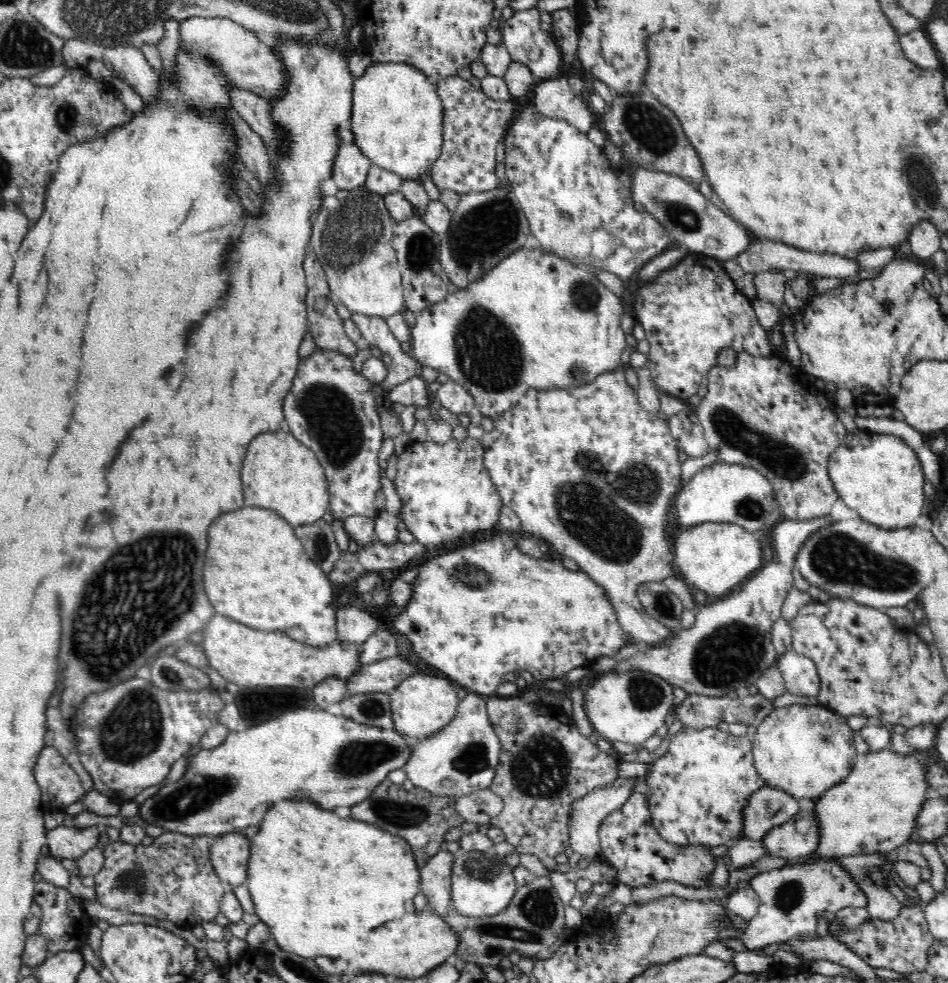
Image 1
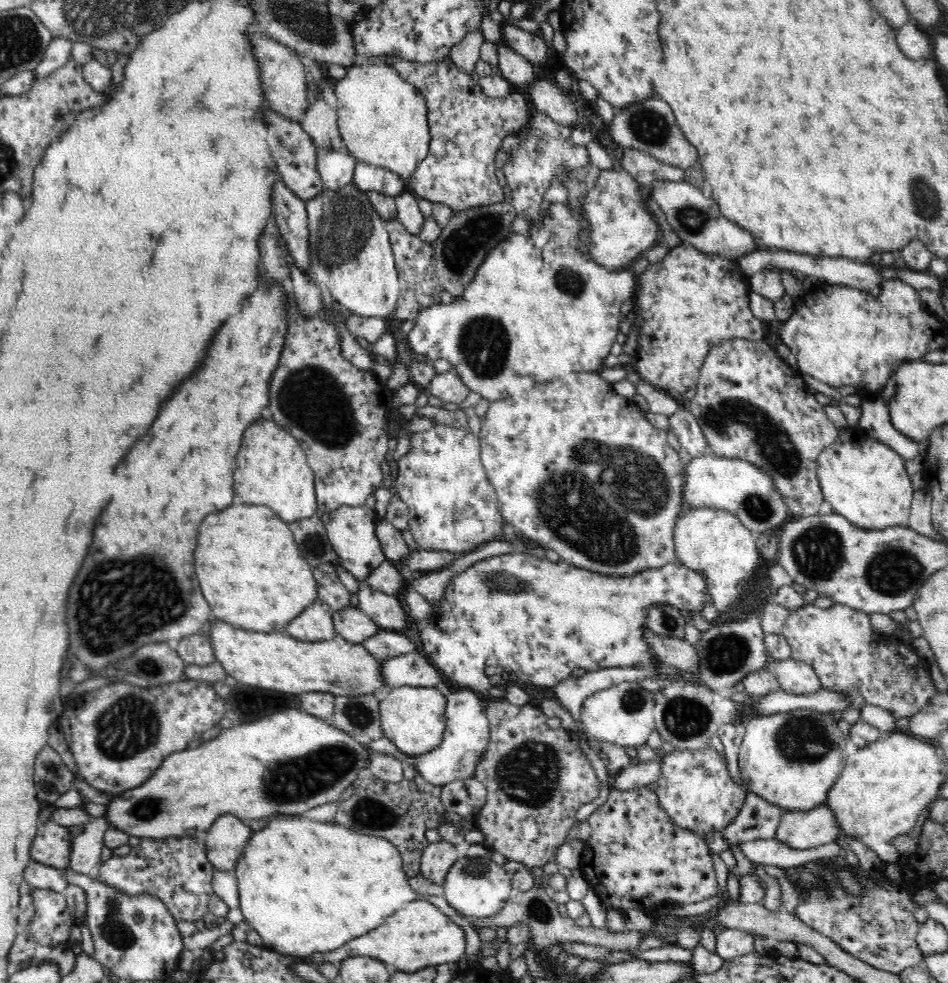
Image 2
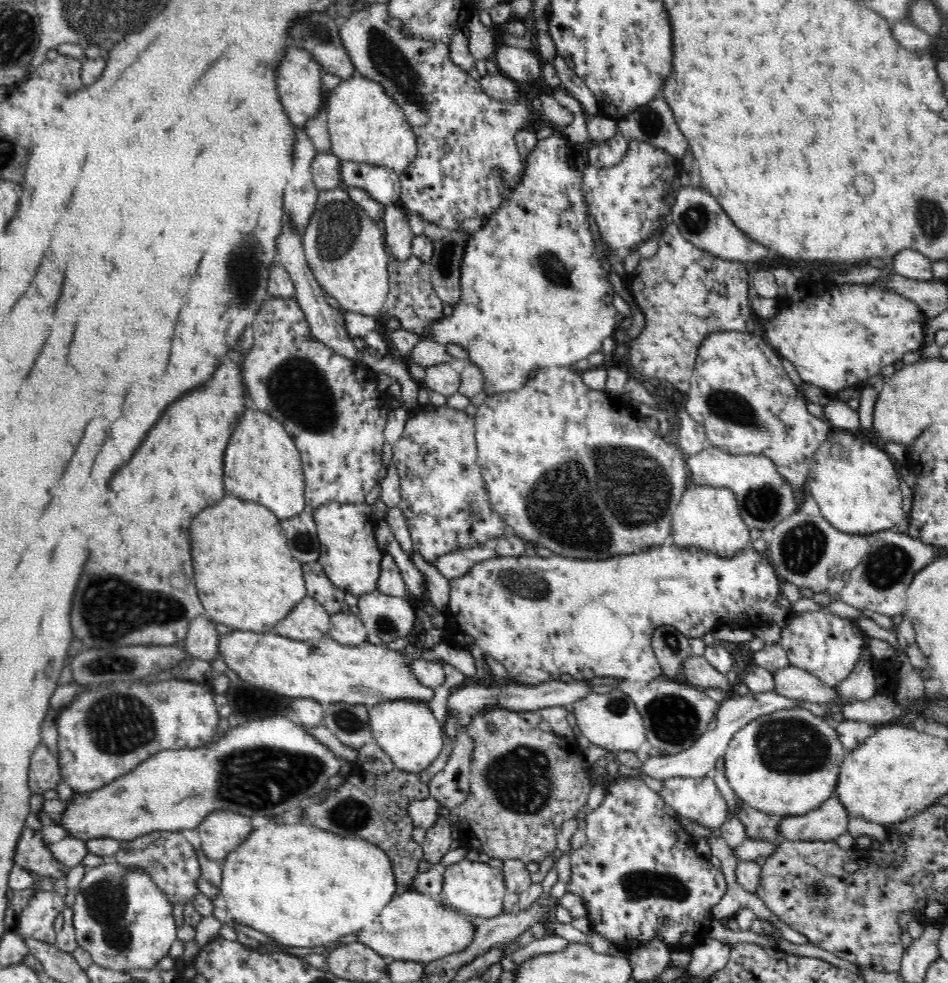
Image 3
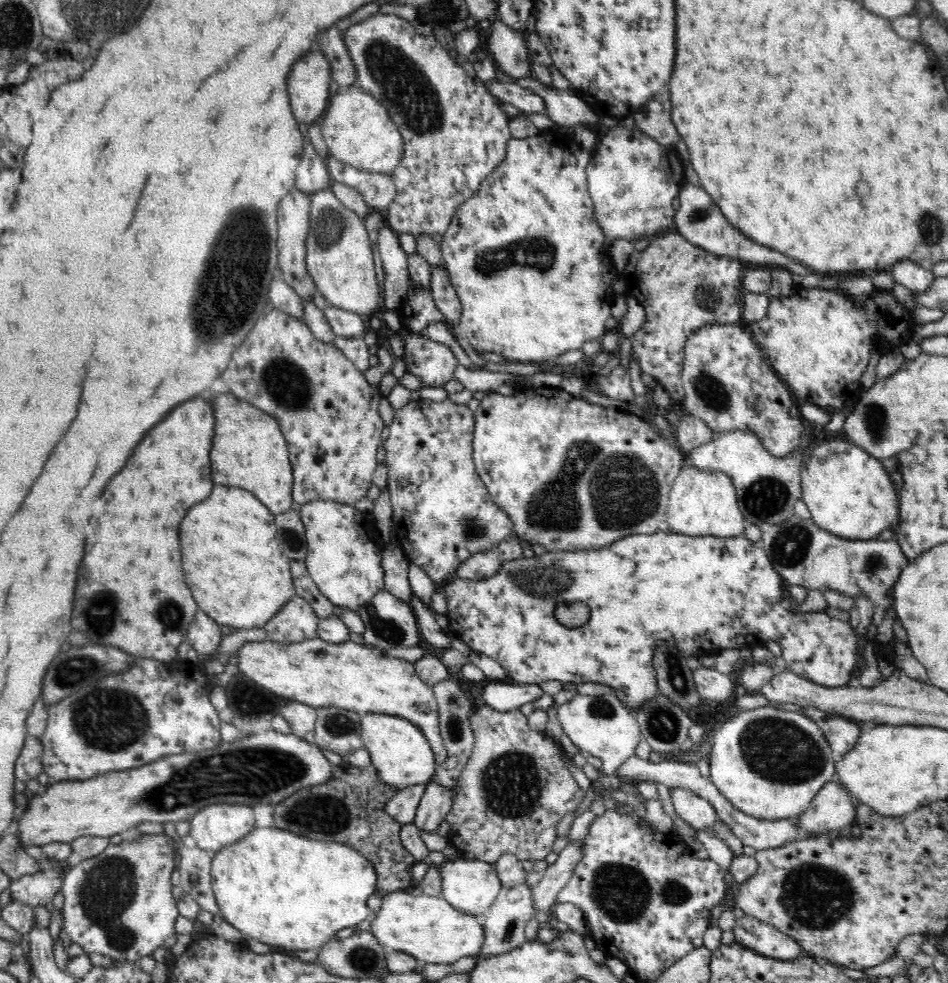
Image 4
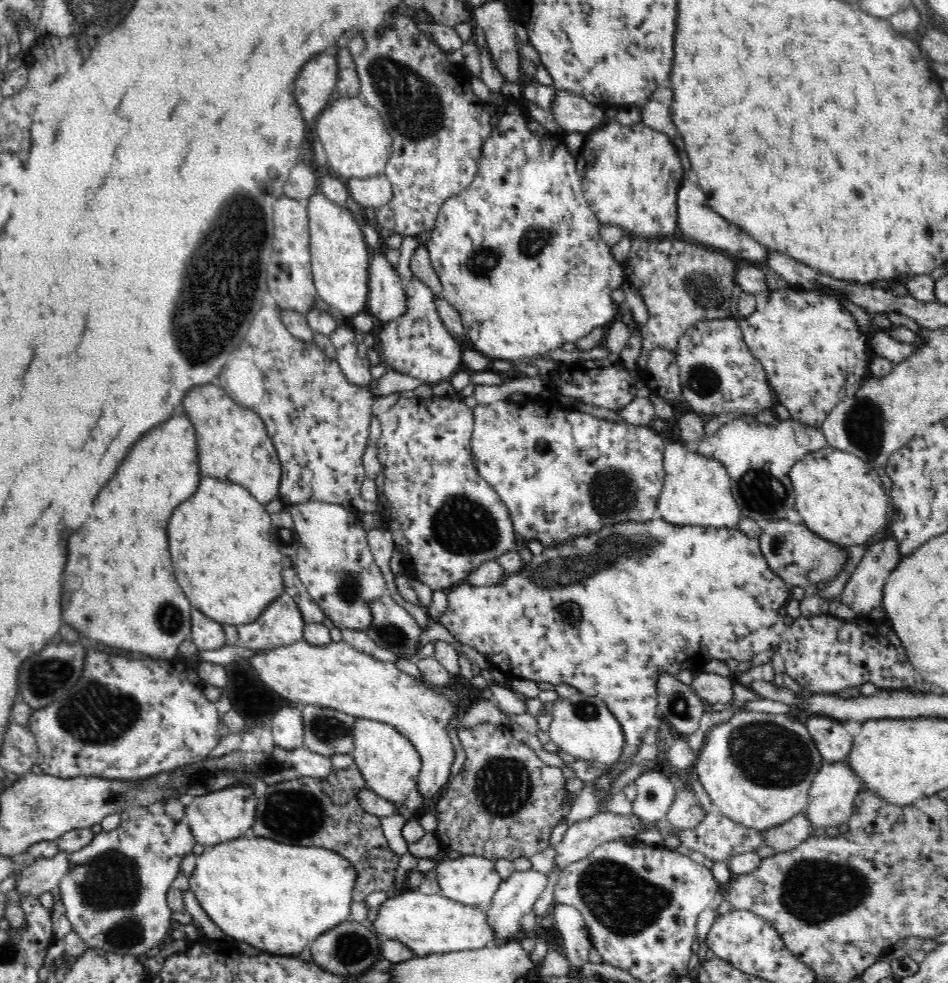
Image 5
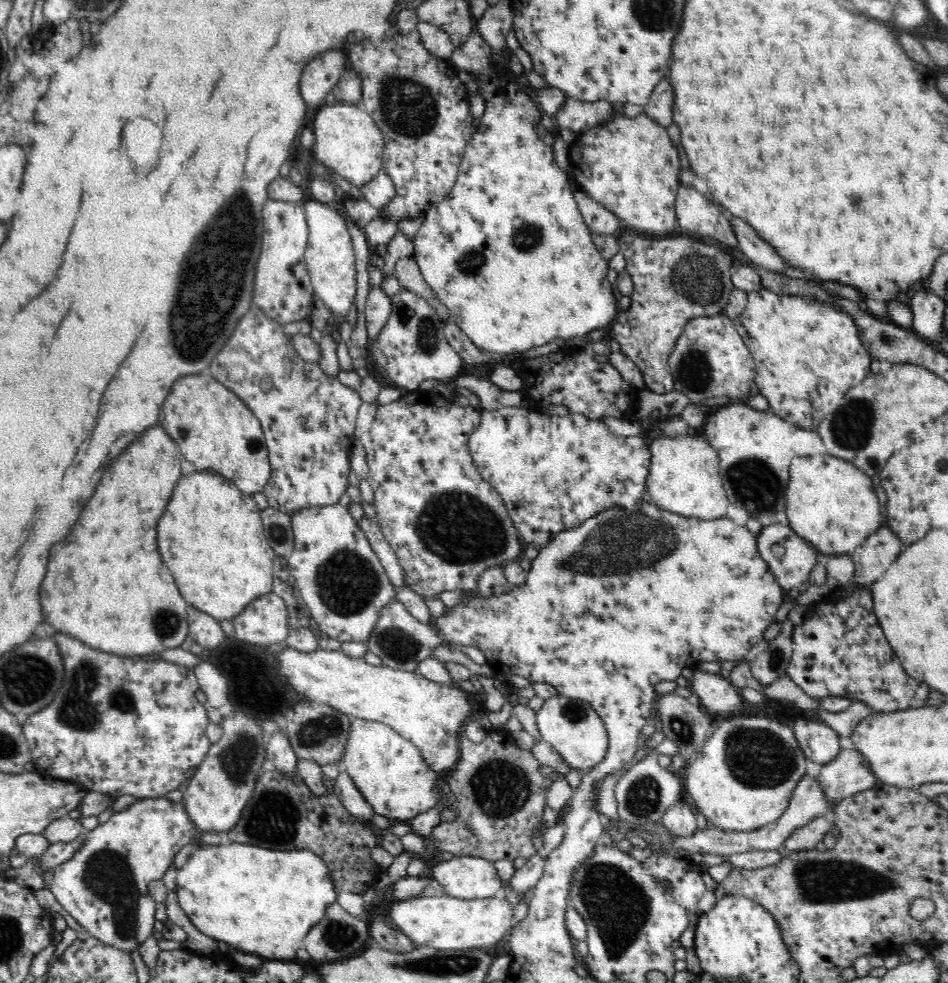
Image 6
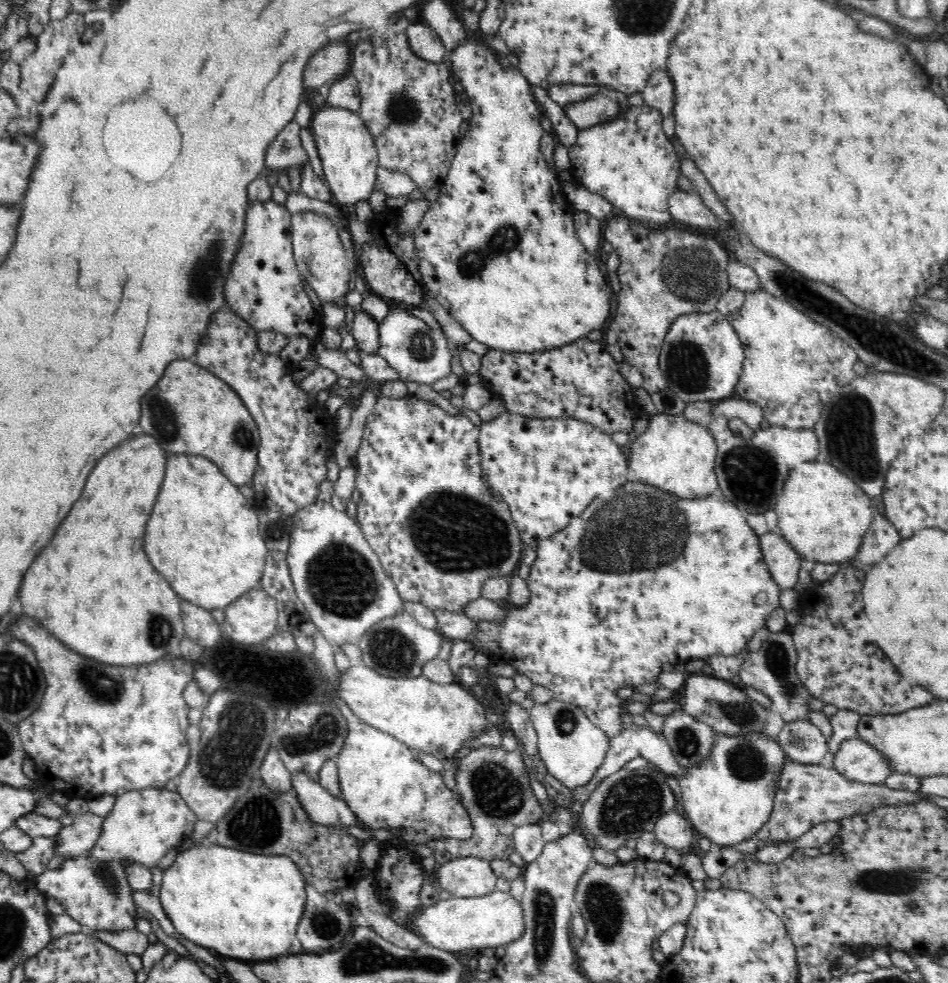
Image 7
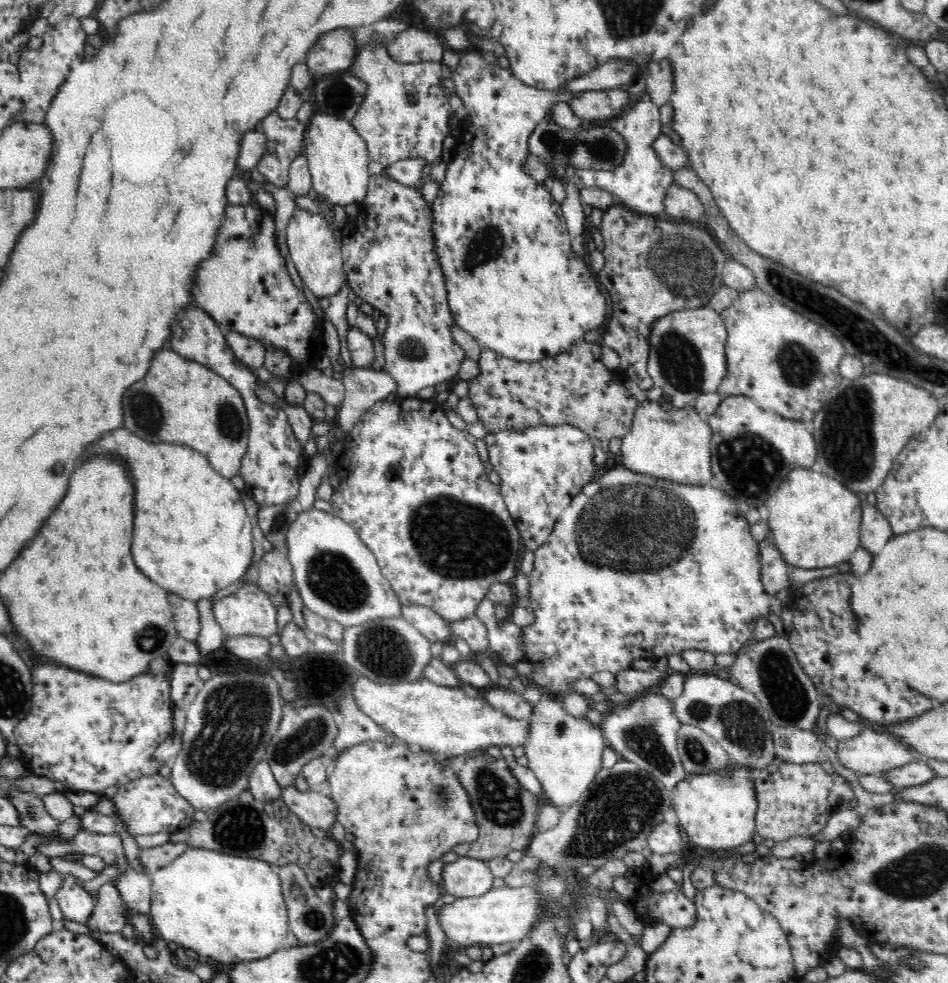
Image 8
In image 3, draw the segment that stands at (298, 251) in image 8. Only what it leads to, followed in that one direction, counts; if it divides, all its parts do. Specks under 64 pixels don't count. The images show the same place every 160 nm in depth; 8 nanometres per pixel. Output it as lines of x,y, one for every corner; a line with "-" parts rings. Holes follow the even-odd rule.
344,188
320,191
314,214
302,234
308,267
341,311
378,318
388,298
388,256
384,232

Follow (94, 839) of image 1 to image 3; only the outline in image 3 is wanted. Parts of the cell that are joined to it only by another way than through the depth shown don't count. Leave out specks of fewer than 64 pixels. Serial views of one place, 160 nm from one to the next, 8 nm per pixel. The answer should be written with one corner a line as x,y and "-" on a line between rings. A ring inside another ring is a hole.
25,827
16,844
14,864
26,869
33,876
46,875
52,880
66,877
70,868
54,858
50,847
44,845
42,837
42,831

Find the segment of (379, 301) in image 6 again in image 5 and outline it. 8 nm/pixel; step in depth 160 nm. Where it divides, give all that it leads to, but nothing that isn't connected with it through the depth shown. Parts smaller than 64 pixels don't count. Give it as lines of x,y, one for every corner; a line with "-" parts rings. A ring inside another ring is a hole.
383,252
374,254
369,263
366,311
381,324
406,314
406,295
398,271

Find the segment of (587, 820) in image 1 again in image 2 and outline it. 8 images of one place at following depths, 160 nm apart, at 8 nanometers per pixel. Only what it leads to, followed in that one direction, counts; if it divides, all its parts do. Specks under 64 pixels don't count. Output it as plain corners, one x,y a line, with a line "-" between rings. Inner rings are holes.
659,760
632,763
611,777
611,787
615,790
634,790
656,781
661,772

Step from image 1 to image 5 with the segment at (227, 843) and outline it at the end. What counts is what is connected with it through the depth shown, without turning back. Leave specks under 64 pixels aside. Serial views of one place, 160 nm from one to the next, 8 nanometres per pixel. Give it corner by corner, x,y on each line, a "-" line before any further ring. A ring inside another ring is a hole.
238,784
204,796
194,796
194,800
185,807
185,816
196,842
214,846
249,834
257,814
257,800
253,793
254,789

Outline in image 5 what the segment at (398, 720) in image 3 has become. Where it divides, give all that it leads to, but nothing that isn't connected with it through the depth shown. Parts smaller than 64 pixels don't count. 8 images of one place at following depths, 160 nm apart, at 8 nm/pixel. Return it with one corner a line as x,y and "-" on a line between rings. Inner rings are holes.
358,719
352,732
355,750
353,759
366,786
378,796
397,805
400,814
417,813
423,807
423,797
417,790
422,759
412,742
392,725
377,720

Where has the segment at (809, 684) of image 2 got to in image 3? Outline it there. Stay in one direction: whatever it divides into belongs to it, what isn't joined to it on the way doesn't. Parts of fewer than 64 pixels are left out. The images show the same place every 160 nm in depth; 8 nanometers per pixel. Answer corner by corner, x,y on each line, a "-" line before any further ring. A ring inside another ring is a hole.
786,666
773,673
775,690
779,696
791,700
816,703
830,706
838,702
838,693
835,687
823,684
816,676
809,674
806,669

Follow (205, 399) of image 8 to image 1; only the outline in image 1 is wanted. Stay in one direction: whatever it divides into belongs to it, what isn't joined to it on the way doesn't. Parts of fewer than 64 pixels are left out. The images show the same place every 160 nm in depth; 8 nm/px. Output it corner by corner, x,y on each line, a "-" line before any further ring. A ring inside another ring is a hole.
290,431
274,432
274,434
262,434
256,436
250,442
250,448
246,452
246,458
242,464
242,488
244,488
244,506
266,508
277,512
293,527
314,524
322,519
328,506
330,506
330,491
326,483
324,468
304,442
299,441

